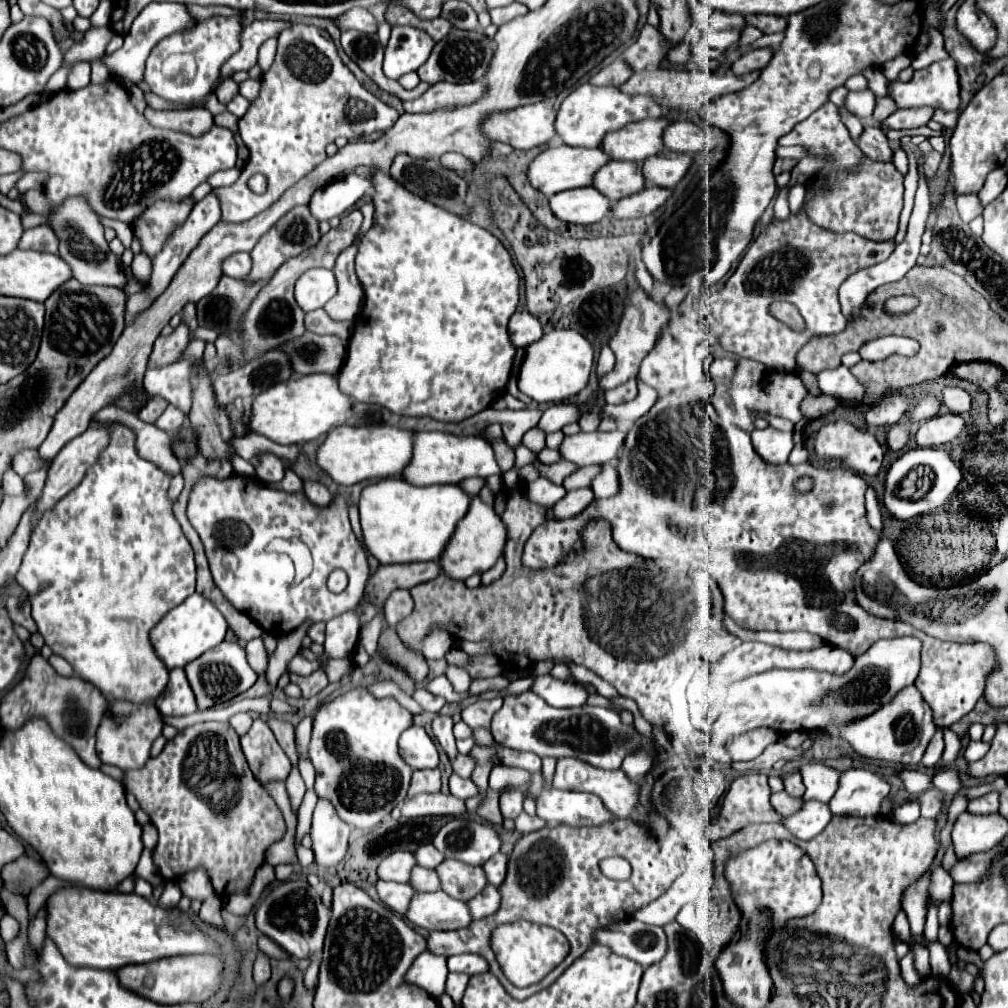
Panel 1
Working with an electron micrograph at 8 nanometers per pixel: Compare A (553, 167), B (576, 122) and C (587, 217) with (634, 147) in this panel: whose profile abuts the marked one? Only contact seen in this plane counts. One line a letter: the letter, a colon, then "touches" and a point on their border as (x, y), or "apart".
A: touches (604, 152)
B: touches (617, 128)
C: apart

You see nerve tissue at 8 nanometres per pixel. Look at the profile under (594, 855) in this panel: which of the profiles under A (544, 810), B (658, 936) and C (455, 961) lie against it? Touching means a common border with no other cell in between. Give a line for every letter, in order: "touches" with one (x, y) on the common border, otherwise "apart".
A: touches (579, 827)
B: touches (607, 925)
C: touches (475, 954)

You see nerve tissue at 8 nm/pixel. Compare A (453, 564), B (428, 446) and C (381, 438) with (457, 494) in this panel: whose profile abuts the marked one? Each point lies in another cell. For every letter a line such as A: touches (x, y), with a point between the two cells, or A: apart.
A: touches (454, 530)
B: touches (425, 485)
C: touches (382, 478)

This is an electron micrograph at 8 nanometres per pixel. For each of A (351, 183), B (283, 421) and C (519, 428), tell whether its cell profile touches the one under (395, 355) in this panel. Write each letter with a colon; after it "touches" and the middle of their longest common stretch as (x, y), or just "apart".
A: touches (369, 177)
B: touches (341, 390)
C: touches (480, 412)

